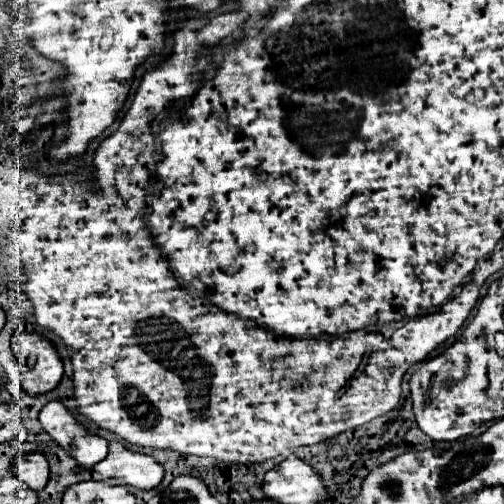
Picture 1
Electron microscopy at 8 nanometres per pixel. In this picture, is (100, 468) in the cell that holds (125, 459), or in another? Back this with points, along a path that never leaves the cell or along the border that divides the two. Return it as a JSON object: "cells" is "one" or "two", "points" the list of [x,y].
{"cells":"one","points":[[112,462]]}

